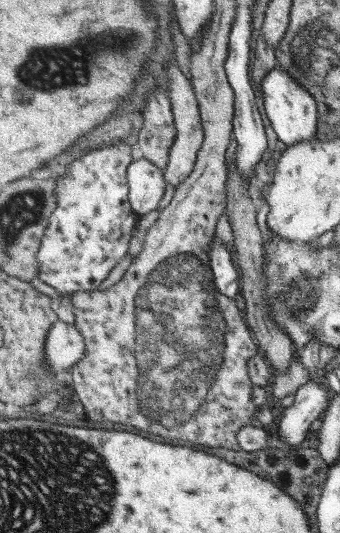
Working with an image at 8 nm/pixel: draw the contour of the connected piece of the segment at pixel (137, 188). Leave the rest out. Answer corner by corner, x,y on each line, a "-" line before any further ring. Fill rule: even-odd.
139,155
129,166
128,184
133,208
142,215
159,210
159,202
167,192
164,170

